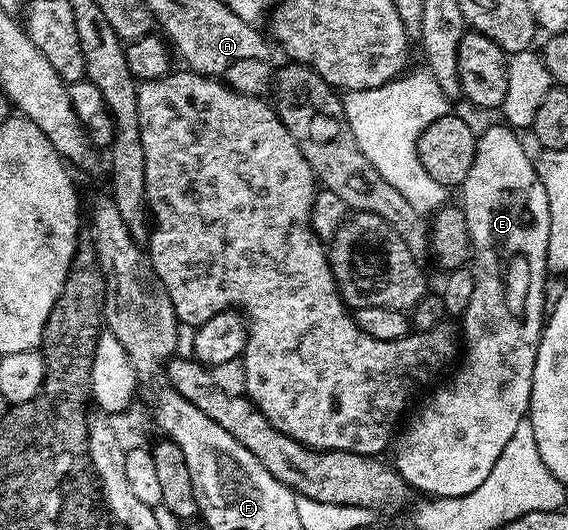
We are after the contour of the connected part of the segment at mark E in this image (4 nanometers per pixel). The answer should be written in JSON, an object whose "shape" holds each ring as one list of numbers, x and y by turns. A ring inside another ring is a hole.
{"shape":[[509,125,502,127,490,127,486,132,478,135,478,144,476,145,476,157,472,161,472,169,468,169,468,177,464,177,460,194,460,206,462,212,466,214,466,224,470,234,470,246,472,248,473,262,478,262,478,267,473,268,474,288,472,289,472,301,468,303,468,309,464,318,461,320,460,327,464,332,464,359,466,355,466,364,454,375,454,380,447,387,442,387,439,391,434,391,430,395,430,400,418,411,418,416,406,427,406,432,399,434,393,440,392,452,394,459,392,466,398,471,400,477,406,481,415,492,422,493,428,491,432,497,441,497,443,499,455,499,461,495,472,493,472,489,480,489,484,481,488,481,488,473,492,473,492,465,504,453,504,445,512,441,516,429,527,418,530,409,530,394,532,393,532,373,536,365,536,353,538,352,538,342,542,339,544,328,544,316,547,314,544,309,544,291,548,288,546,274,548,268,546,258,548,257,548,229,550,228,550,214,548,213,548,193,544,193,544,185,538,176,538,169,535,160,530,159,526,152,524,144,518,140,519,132]]}

